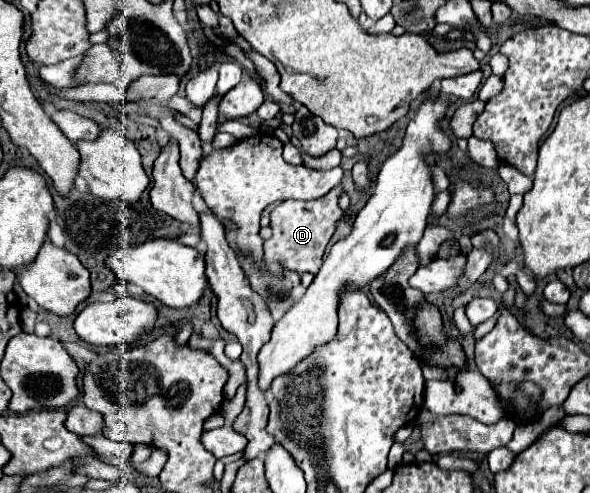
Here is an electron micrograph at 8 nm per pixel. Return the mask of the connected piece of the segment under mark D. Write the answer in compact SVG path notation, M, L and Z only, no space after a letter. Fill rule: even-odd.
M343 185L333 187L327 195L313 201L283 201L271 211L271 229L273 237L263 243L265 259L269 263L279 261L289 271L297 273L317 273L323 265L323 255L329 239L337 229L337 221L343 219L343 211L339 209L339 197L343 193Z

